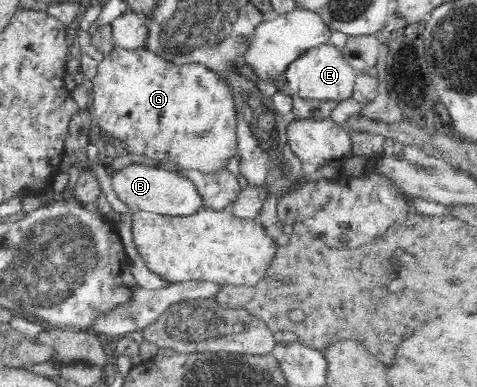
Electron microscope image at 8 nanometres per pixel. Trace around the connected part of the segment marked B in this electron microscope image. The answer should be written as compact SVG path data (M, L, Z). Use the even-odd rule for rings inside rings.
M133 163L123 169L112 170L111 185L119 201L133 210L157 212L168 216L186 216L195 213L203 205L196 185L184 174L174 170L161 169L161 167Z

